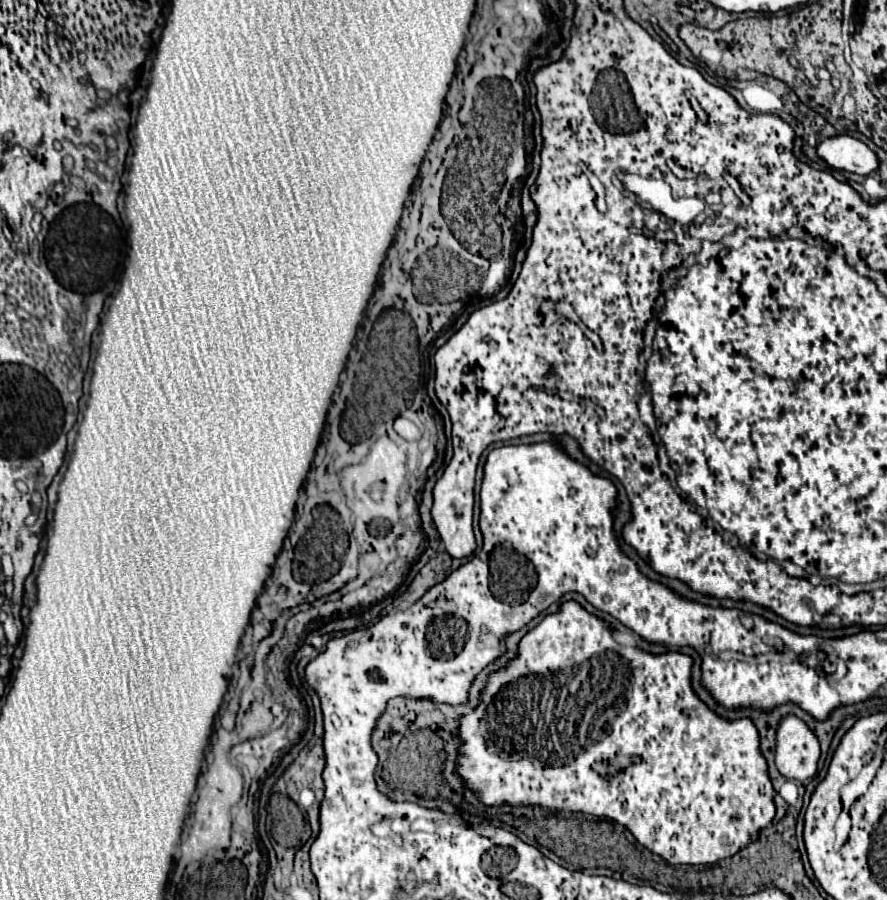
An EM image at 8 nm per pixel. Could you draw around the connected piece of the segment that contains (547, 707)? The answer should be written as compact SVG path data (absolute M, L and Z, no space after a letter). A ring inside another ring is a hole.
M567 601L555 615L547 615L543 623L539 623L535 629L531 629L519 643L519 657L509 663L505 671L499 671L503 675L491 675L489 683L483 691L481 705L460 719L460 725L456 729L457 739L461 741L459 749L459 767L457 773L465 781L465 785L475 791L485 805L541 805L547 809L567 809L567 811L583 811L597 817L609 817L621 825L625 825L641 845L651 849L653 853L661 855L671 865L707 865L717 863L719 859L731 857L737 851L741 851L751 839L759 835L763 827L771 823L775 817L775 803L773 803L773 787L767 775L767 763L759 751L759 733L751 719L739 719L739 721L725 721L717 717L713 711L707 709L703 701L693 693L691 689L691 657L681 653L665 653L665 655L649 655L643 653L637 647L623 647L615 643L613 631L605 625L603 619L597 619L595 615L587 613L579 603ZM501 723L511 723L517 729L513 737L513 727L505 731L505 739L501 733ZM623 757L633 757L633 763L627 767L621 767L619 773L615 773L615 761L621 761Z

